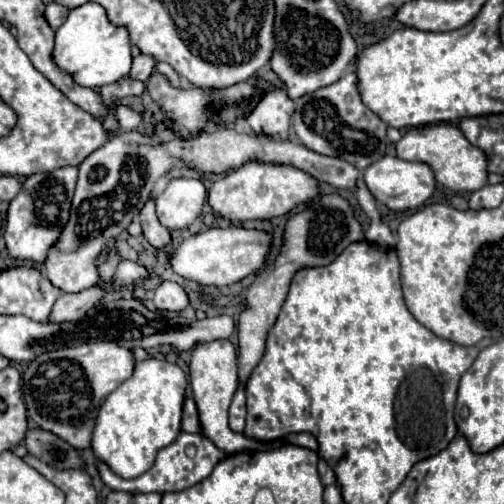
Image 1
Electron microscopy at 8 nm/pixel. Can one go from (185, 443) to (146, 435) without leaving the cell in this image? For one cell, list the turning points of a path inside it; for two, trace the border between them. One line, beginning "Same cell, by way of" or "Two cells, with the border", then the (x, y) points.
Two cells, with the border (101, 463), (106, 464), (114, 474), (122, 478), (137, 478), (154, 465), (158, 452), (172, 444), (181, 431)

